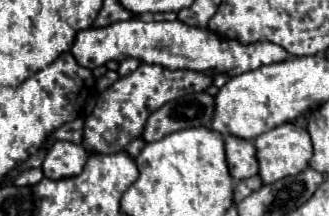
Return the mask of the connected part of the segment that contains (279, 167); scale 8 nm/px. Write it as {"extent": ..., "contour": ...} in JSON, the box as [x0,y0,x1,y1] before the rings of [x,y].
{"extent":[255,122,313,184],"contour":[[[293,122],[261,134],[255,146],[263,184],[273,184],[285,176],[297,176],[297,172],[309,168],[313,156],[309,132]]]}

